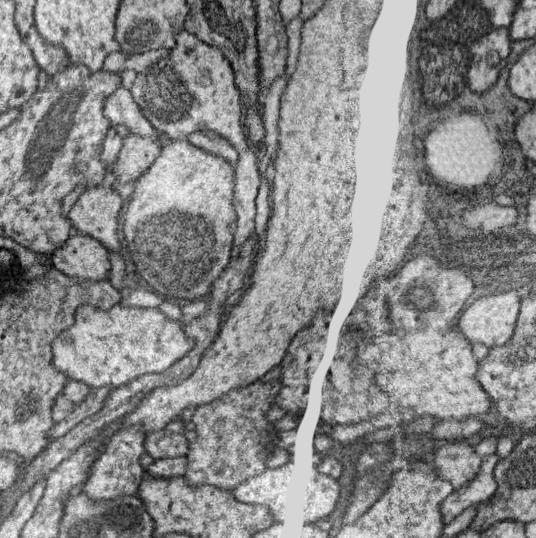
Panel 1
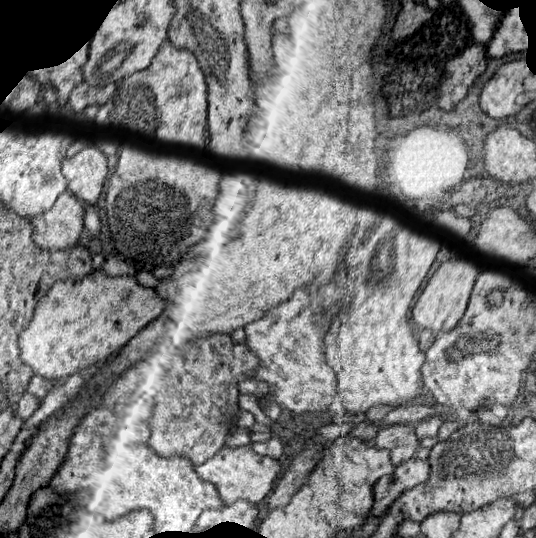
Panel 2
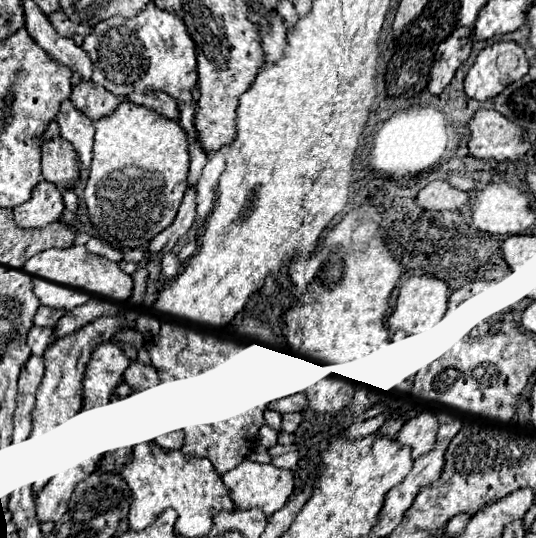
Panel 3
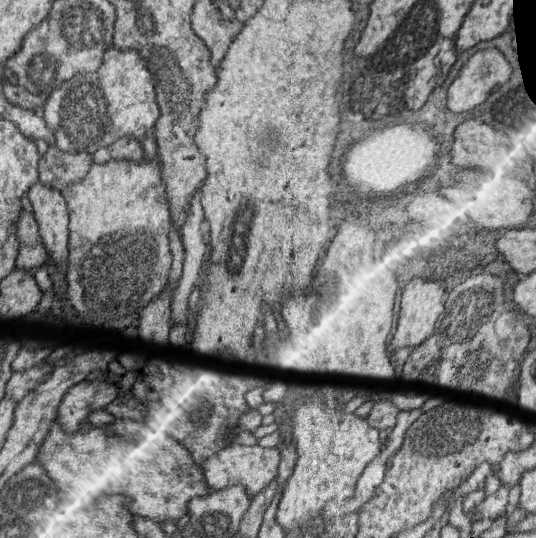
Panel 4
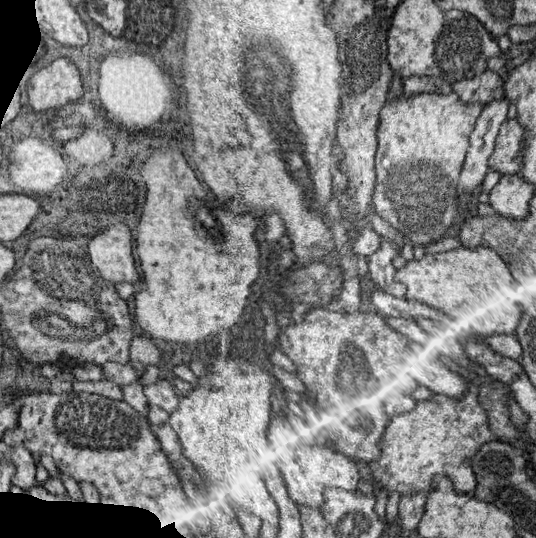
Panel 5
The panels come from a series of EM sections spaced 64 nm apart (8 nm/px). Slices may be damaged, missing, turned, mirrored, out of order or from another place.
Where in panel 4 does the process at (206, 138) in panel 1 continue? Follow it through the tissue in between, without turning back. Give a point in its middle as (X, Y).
(129, 148)

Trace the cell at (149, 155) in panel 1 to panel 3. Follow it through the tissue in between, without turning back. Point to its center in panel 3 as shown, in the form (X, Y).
(90, 99)

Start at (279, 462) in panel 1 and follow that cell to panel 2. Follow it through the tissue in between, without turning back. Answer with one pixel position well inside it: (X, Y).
(240, 438)

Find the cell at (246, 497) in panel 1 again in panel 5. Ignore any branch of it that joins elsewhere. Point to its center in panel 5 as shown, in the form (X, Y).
(306, 475)

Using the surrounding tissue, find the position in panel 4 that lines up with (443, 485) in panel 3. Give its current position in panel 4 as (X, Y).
(409, 463)

